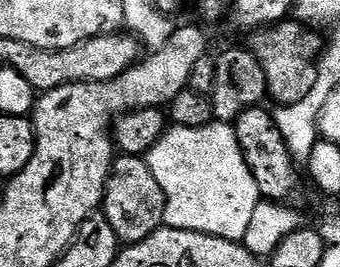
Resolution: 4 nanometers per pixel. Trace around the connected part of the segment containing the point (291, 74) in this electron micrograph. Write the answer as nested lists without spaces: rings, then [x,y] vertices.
[[[285,19],[279,25],[264,27],[251,34],[250,48],[268,80],[268,97],[280,101],[276,103],[281,106],[294,104],[306,92],[306,78],[322,49],[321,38],[319,41],[315,35],[295,19]]]

